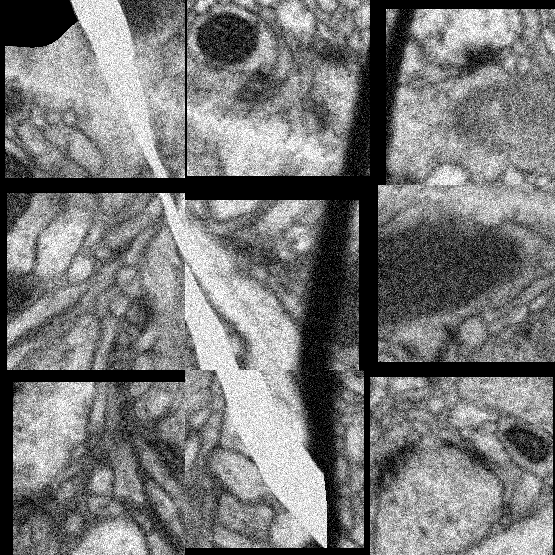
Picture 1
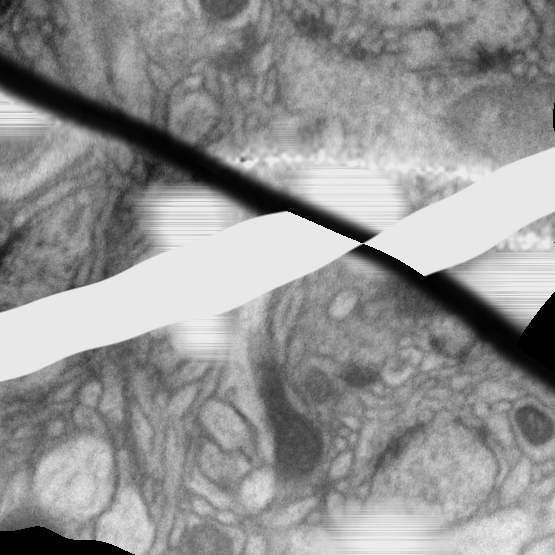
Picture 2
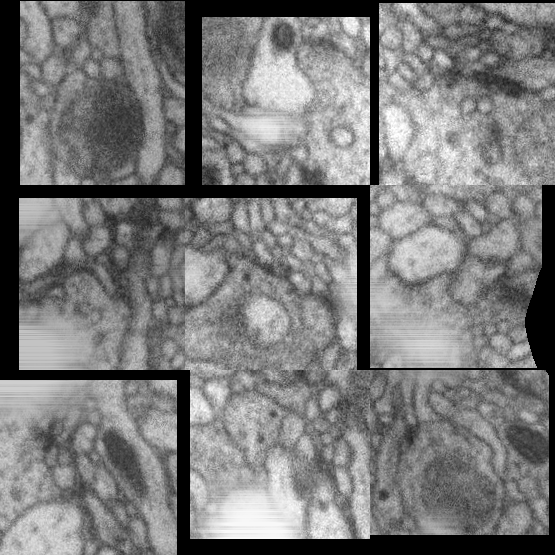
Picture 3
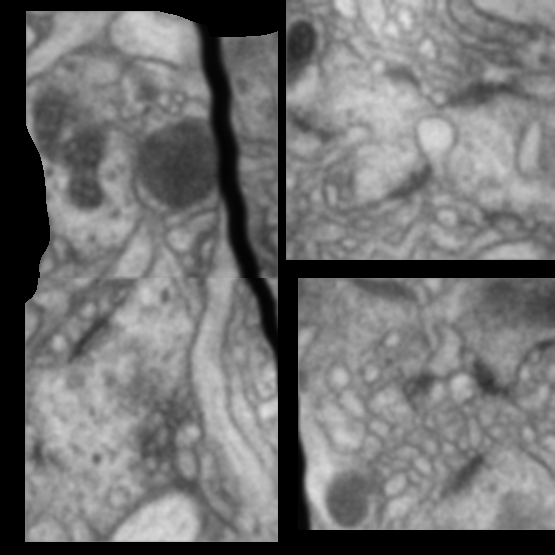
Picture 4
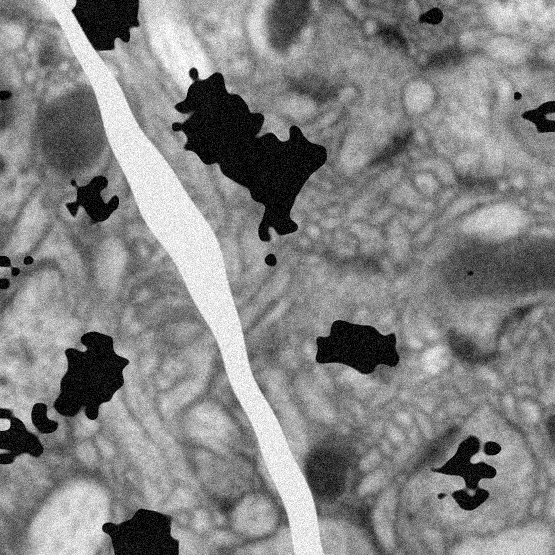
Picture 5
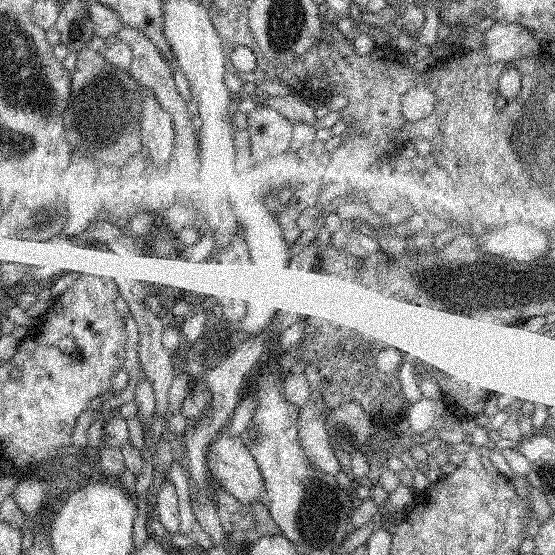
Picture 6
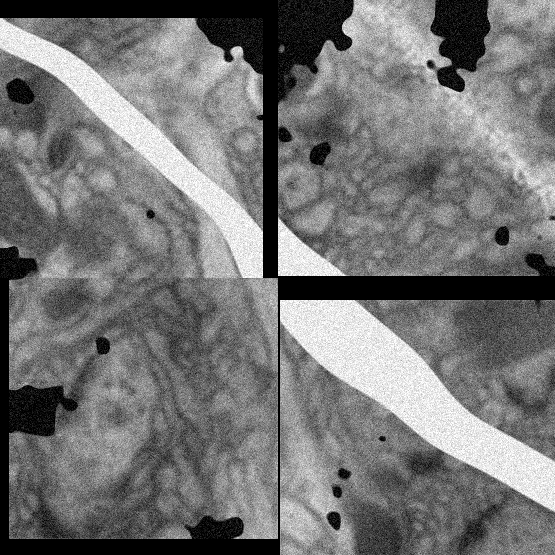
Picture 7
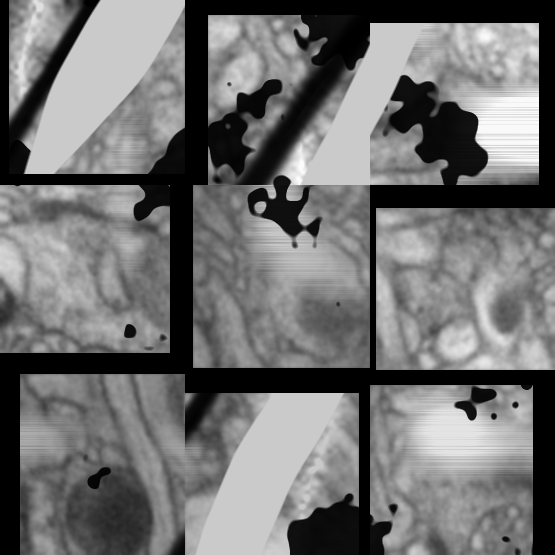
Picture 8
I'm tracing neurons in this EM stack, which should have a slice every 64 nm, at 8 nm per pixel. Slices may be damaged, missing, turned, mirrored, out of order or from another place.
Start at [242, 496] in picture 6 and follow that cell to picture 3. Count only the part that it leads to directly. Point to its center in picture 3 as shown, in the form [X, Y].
[170, 433]

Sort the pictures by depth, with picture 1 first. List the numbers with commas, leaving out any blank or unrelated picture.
1, 2, 7, 6, 5, 4, 8, 3

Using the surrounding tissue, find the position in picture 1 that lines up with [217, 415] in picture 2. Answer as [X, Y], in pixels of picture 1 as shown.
[228, 464]

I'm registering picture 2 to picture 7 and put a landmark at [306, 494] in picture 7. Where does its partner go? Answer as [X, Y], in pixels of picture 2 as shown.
[238, 396]

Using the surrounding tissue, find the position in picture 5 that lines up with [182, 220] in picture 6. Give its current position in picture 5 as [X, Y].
[132, 233]

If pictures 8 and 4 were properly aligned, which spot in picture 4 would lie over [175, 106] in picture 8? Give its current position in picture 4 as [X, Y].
[375, 156]

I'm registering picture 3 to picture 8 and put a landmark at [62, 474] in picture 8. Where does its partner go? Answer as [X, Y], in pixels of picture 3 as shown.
[59, 87]

